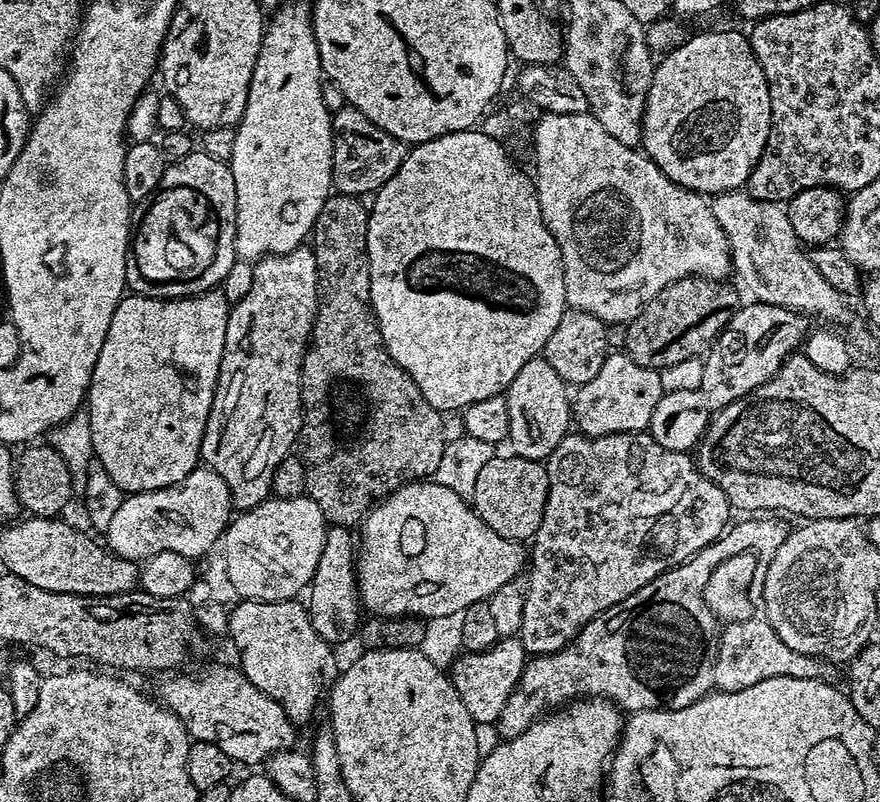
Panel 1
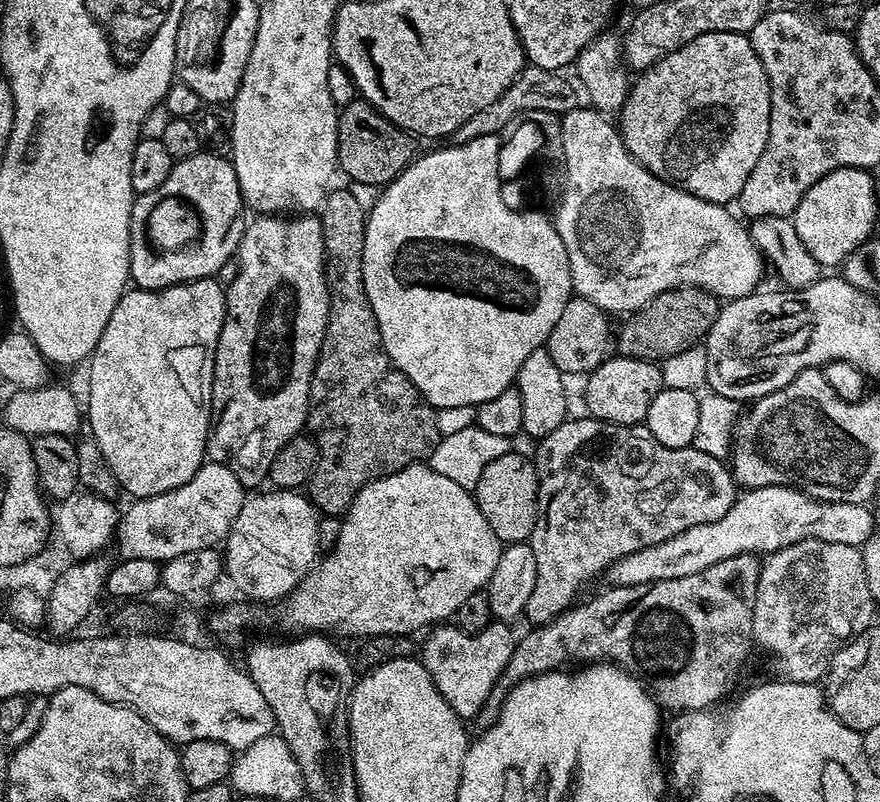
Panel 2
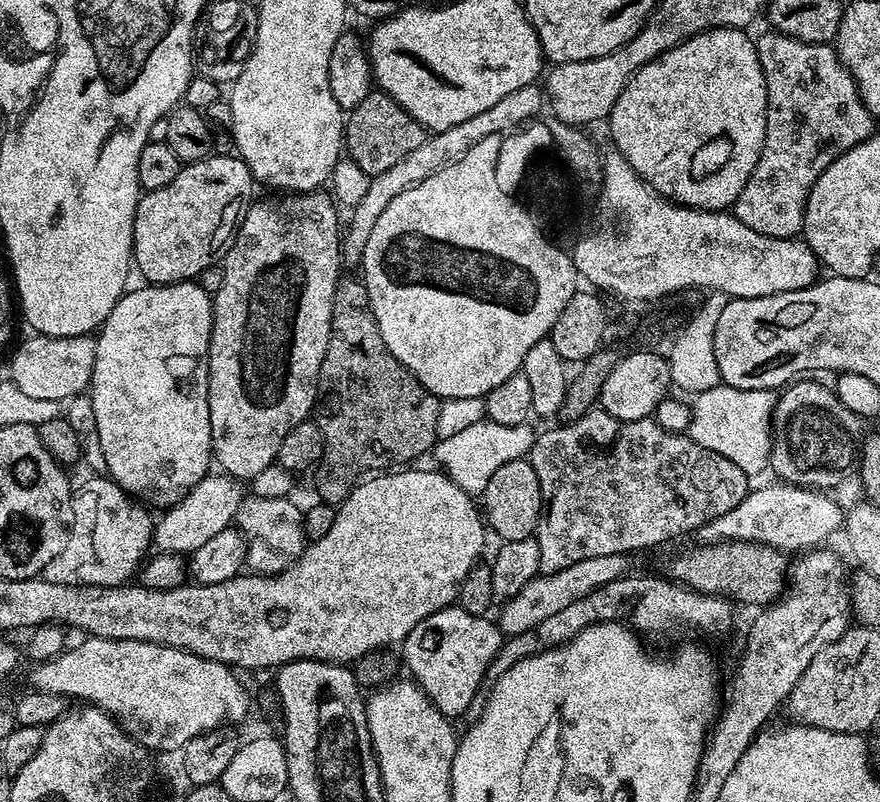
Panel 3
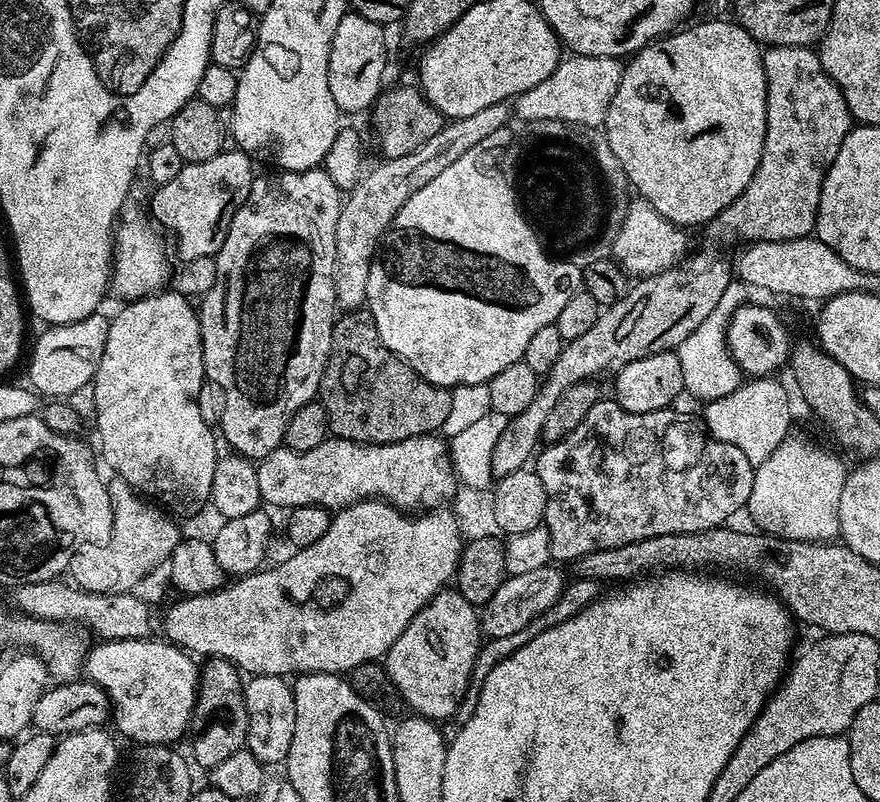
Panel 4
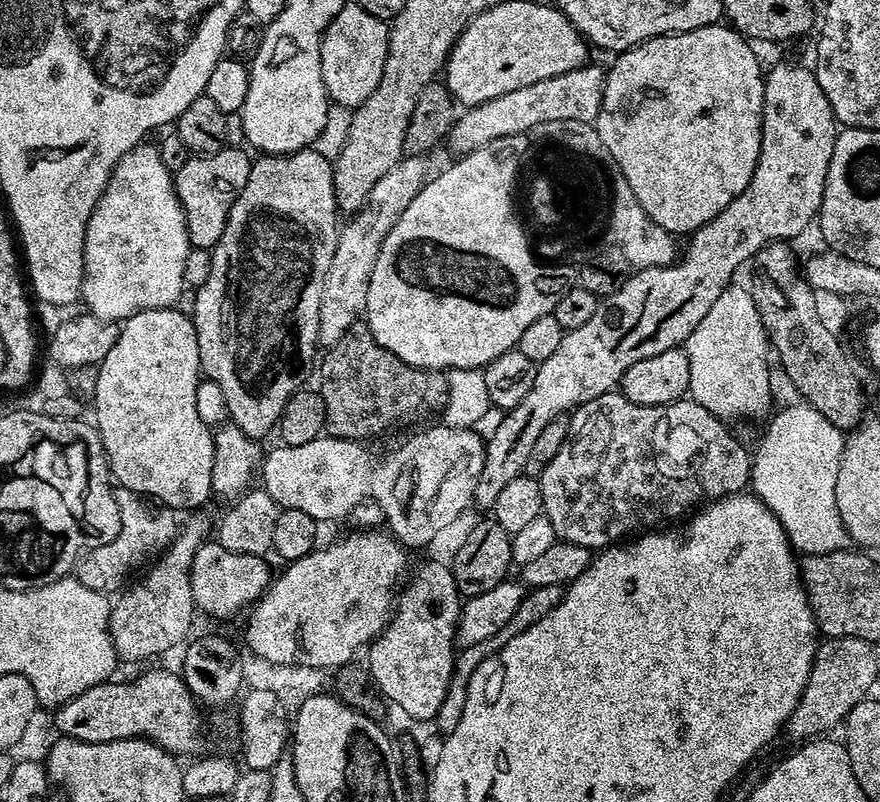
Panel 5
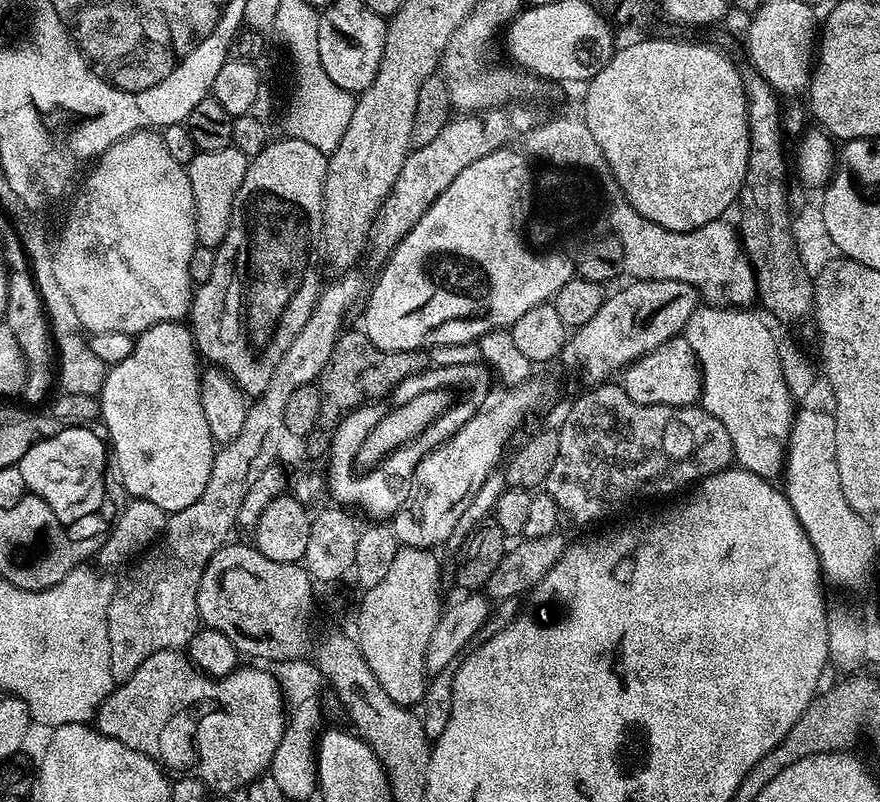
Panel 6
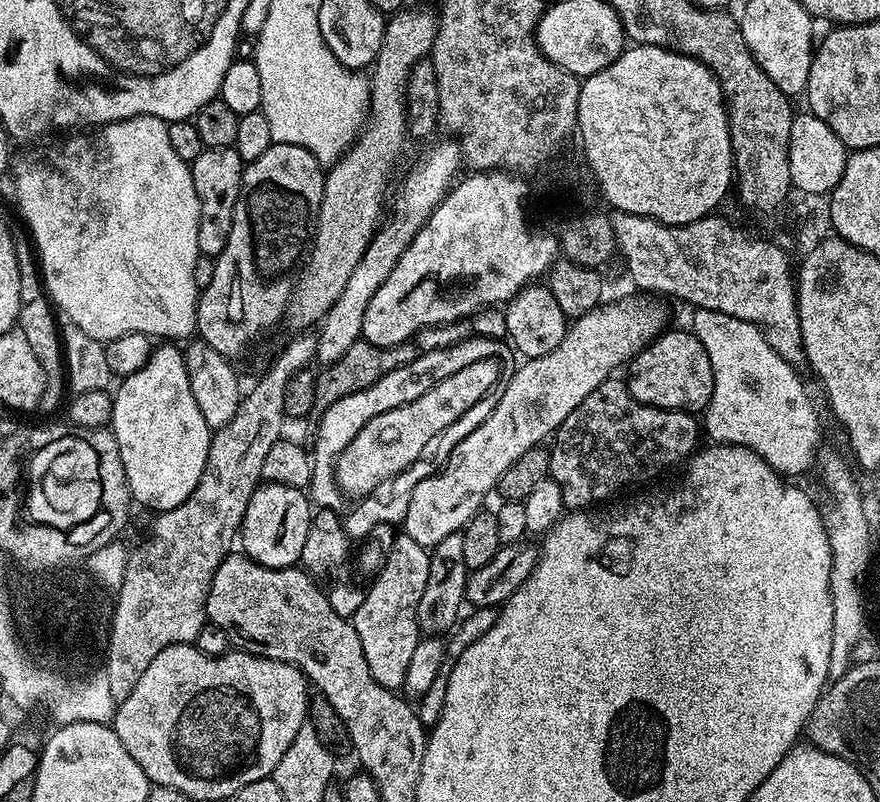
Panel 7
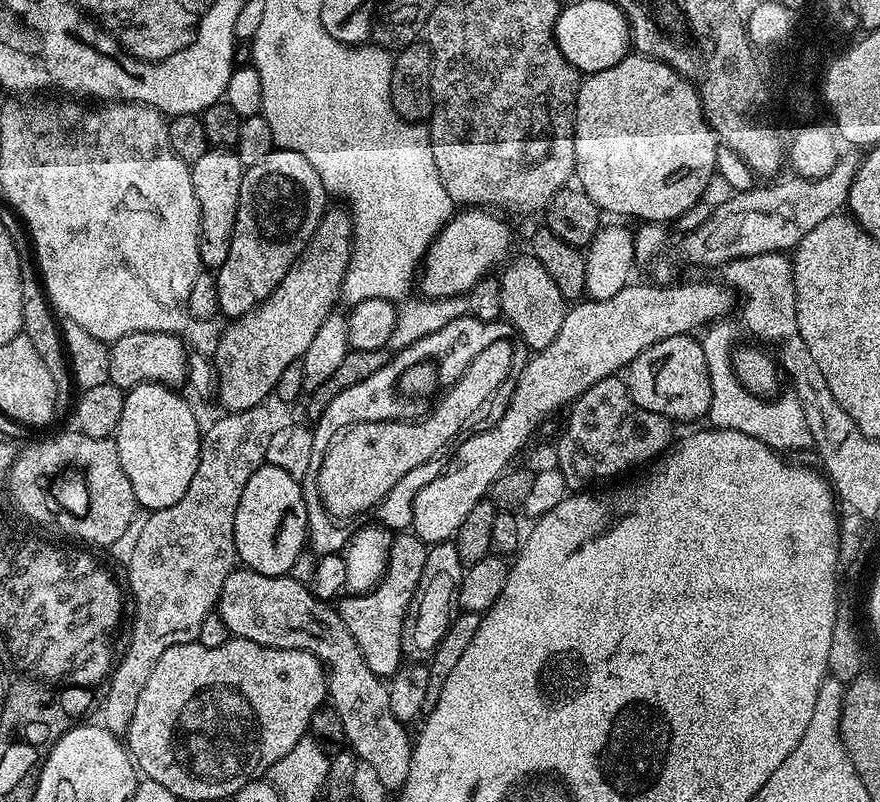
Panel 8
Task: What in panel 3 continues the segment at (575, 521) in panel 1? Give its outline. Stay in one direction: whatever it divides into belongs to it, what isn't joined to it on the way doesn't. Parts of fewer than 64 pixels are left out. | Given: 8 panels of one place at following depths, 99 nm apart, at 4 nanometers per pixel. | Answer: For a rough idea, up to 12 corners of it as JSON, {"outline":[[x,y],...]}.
{"outline":[[654,418],[540,432],[543,575],[734,510],[746,473]]}

